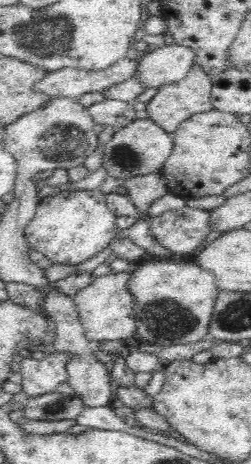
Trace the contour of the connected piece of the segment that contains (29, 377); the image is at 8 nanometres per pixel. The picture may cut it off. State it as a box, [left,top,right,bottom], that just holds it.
[19,352,71,396]

